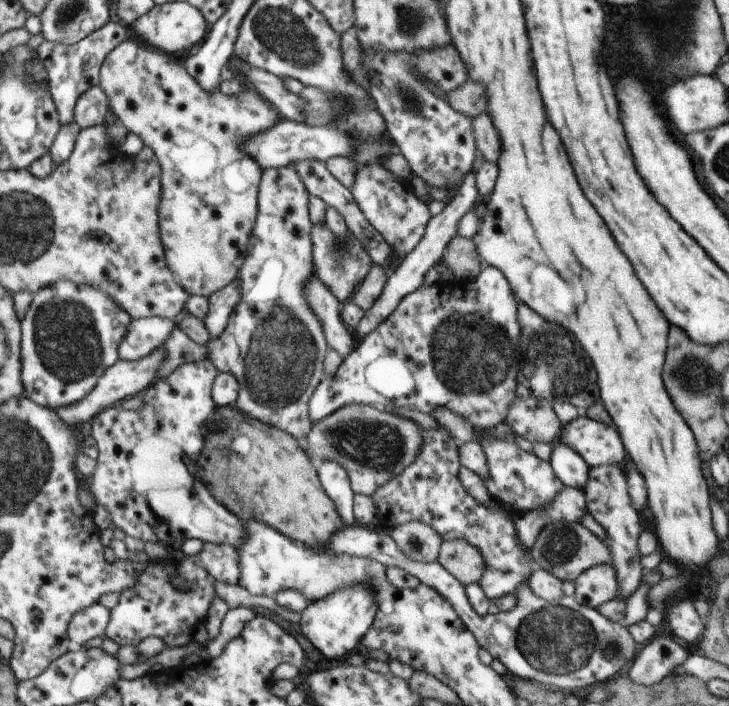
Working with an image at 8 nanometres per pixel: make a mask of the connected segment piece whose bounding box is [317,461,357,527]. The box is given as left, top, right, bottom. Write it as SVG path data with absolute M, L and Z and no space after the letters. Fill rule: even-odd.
M322 461L322 466L318 468L318 476L322 483L322 488L334 502L336 510L346 527L357 525L353 513L353 495L349 476L346 470L338 463L332 461Z

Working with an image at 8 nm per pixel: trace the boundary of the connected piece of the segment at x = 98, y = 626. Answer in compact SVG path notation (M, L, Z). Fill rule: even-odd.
M94 603L74 614L67 631L72 647L79 647L96 636L105 637L105 630L111 617L111 610Z

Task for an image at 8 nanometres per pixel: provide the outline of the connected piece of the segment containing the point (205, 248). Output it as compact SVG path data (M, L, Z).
M132 33L104 59L98 85L106 93L119 124L140 135L159 162L161 199L157 218L167 267L189 295L209 298L236 280L248 255L263 169L241 149L241 144L249 136L271 129L278 118L276 110L250 86L244 85L244 90L234 96L226 96L222 90L206 92L188 74L180 58L152 49Z

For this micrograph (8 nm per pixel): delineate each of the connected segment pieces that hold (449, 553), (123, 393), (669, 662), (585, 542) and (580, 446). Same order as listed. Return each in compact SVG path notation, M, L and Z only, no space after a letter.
M450 538L448 541L443 541L436 562L465 586L478 583L485 569L481 552L463 538Z
M158 348L147 357L141 358L134 362L123 361L119 359L116 364L105 370L102 377L96 383L96 386L82 400L74 404L60 407L54 410L59 415L60 420L65 425L76 426L76 424L86 424L100 414L104 408L120 404L125 398L134 396L138 393L143 393L152 383L158 380L157 372L162 359L164 358L165 350Z
M655 635L654 638L641 646L628 667L629 677L638 685L650 686L660 683L668 675L672 674L675 667L685 663L690 652L684 646L678 644L670 636Z
M555 522L546 525L531 548L535 567L542 567L561 581L575 581L585 570L596 565L612 565L608 545L582 523Z
M576 417L563 425L558 442L575 450L585 461L589 468L600 465L621 464L627 456L619 432L612 425L592 420L590 417Z

